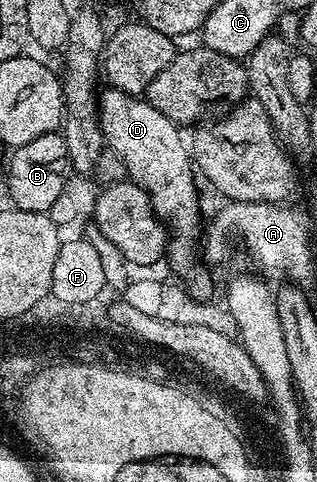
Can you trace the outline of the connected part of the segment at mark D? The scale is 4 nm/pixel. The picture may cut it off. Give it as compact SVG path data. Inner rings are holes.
M111 88L105 91L98 98L99 133L108 141L109 148L124 161L127 177L148 194L153 212L170 231L171 237L166 242L166 263L177 274L175 277L193 298L211 299L214 292L212 278L208 275L209 267L200 266L196 259L198 239L202 234L200 198L196 195L197 175L189 147L185 139L184 142L180 139L181 127L162 116L162 112L143 97Z

